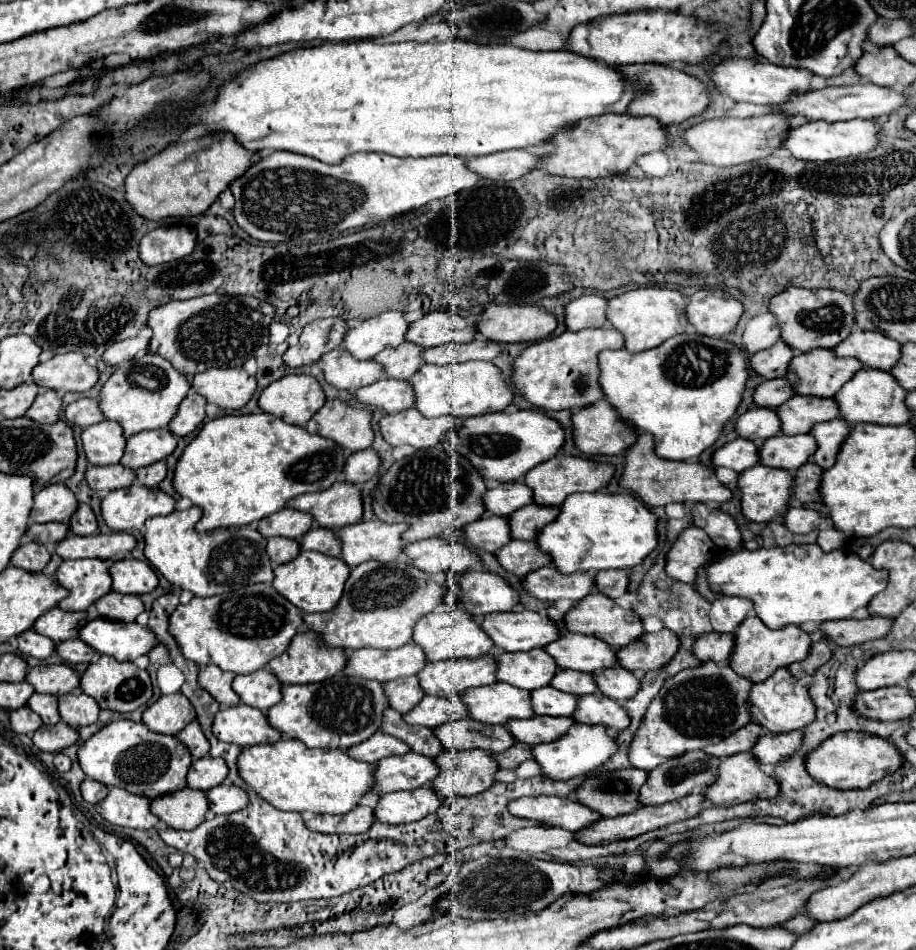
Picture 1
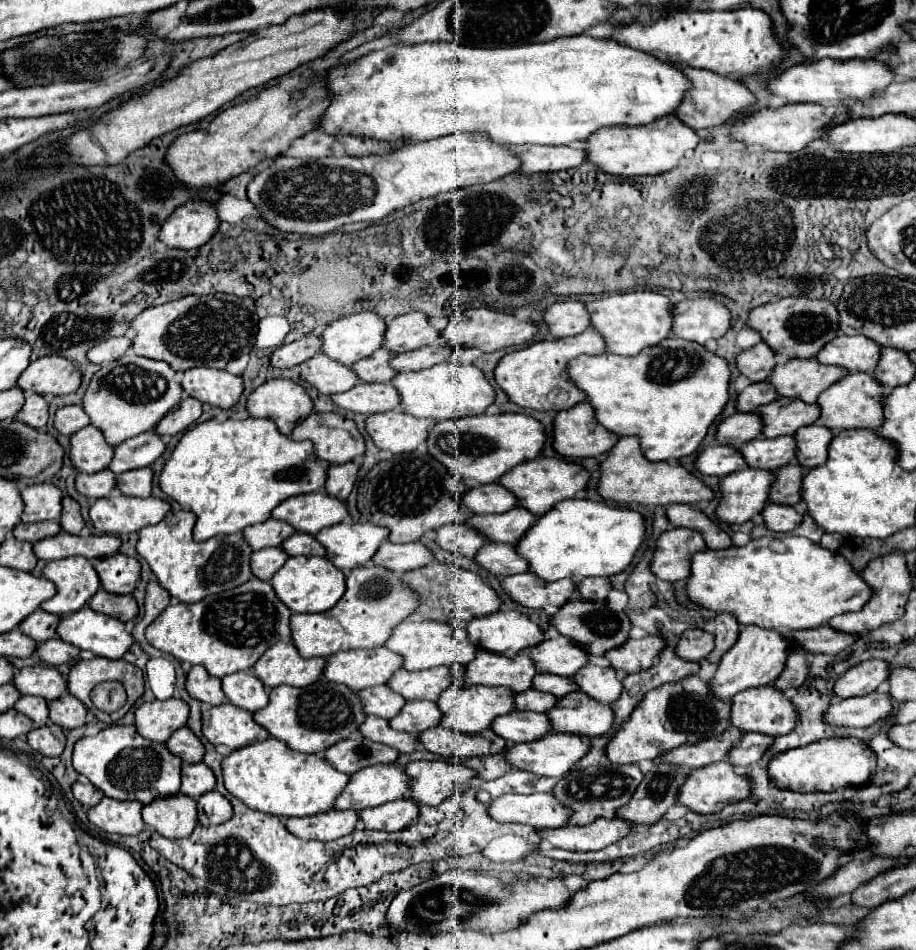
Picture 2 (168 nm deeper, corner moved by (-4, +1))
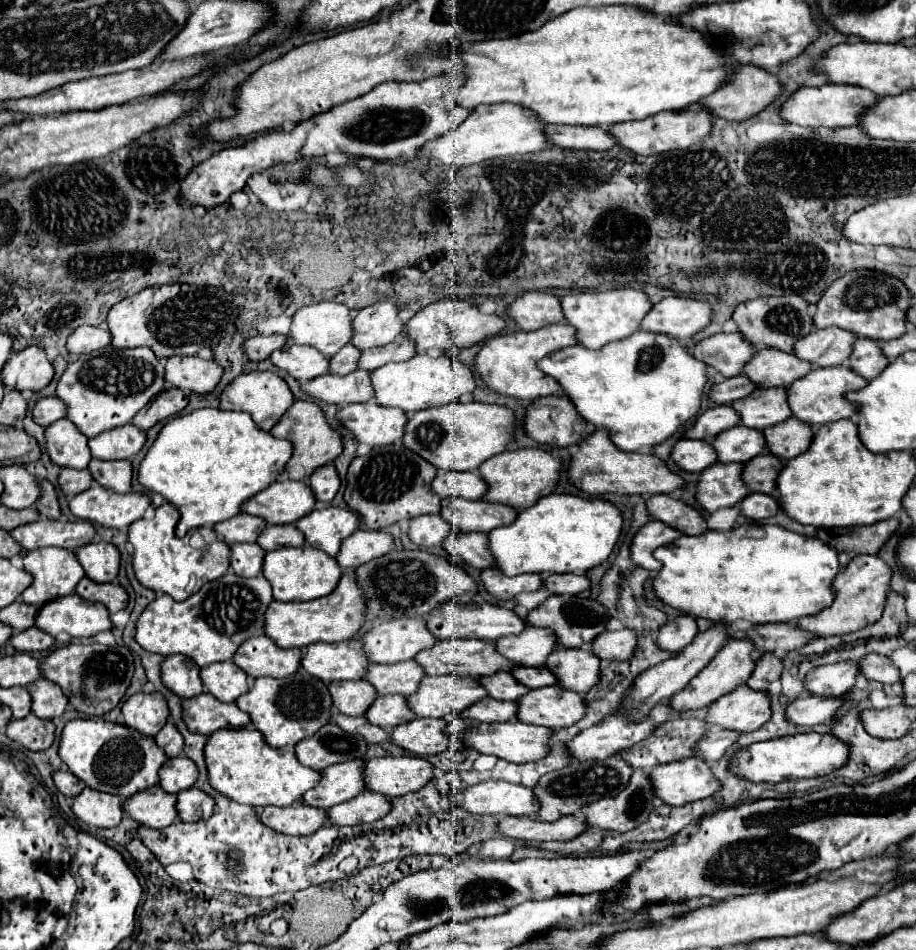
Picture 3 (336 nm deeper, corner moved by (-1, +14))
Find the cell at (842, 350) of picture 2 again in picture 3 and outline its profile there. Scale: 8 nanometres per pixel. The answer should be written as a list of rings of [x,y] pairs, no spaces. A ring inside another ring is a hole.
[[[840,327],[816,329],[796,343],[794,355],[810,361],[814,367],[842,365],[850,359],[854,351],[854,341],[856,335]]]

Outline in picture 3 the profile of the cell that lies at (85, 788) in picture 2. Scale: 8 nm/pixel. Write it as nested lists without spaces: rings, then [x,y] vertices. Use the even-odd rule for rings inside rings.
[[[56,771],[54,773],[54,783],[58,787],[58,791],[66,797],[76,797],[80,791],[84,791],[84,781],[80,781],[76,775],[72,775],[70,771]]]

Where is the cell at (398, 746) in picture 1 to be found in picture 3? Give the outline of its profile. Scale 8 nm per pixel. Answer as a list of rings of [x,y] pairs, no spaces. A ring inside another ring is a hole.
[[[336,723],[324,725],[314,737],[308,737],[296,745],[296,757],[302,765],[312,769],[326,769],[336,763],[364,757],[368,741],[362,735],[344,733]]]

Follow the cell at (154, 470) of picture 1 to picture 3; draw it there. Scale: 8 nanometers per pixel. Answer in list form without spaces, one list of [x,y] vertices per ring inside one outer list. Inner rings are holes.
[[[92,459],[88,469],[92,477],[106,489],[116,493],[132,491],[132,463],[130,461],[98,461]]]

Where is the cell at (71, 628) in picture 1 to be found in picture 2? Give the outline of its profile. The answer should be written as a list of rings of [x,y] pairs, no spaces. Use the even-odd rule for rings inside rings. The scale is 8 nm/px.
[[[41,608],[35,610],[31,616],[27,616],[21,626],[17,626],[21,630],[21,634],[31,636],[35,642],[43,642],[49,638],[55,638],[55,628],[57,628],[59,616],[47,614]]]

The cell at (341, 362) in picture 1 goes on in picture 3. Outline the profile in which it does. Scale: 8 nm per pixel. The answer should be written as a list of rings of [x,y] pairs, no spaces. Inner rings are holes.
[[[290,345],[276,353],[272,353],[272,363],[284,371],[288,371],[298,381],[312,381],[314,377],[330,373],[330,357],[324,353],[316,353],[310,345]]]

